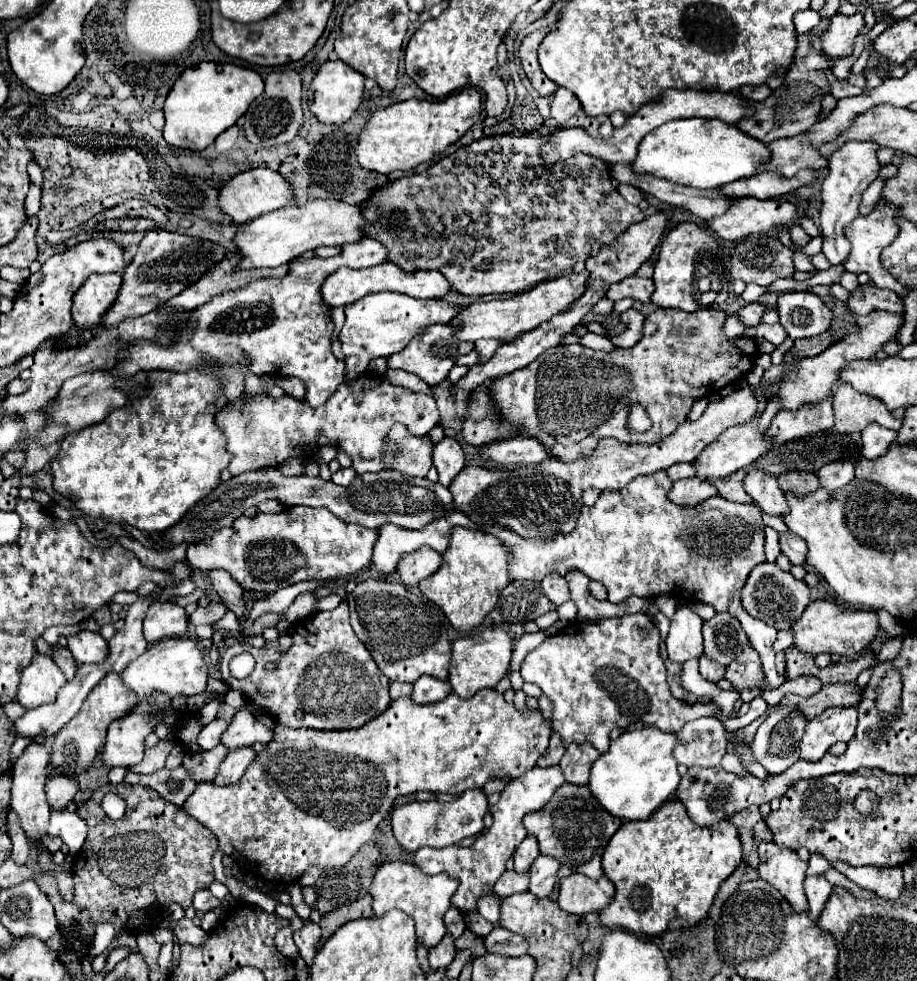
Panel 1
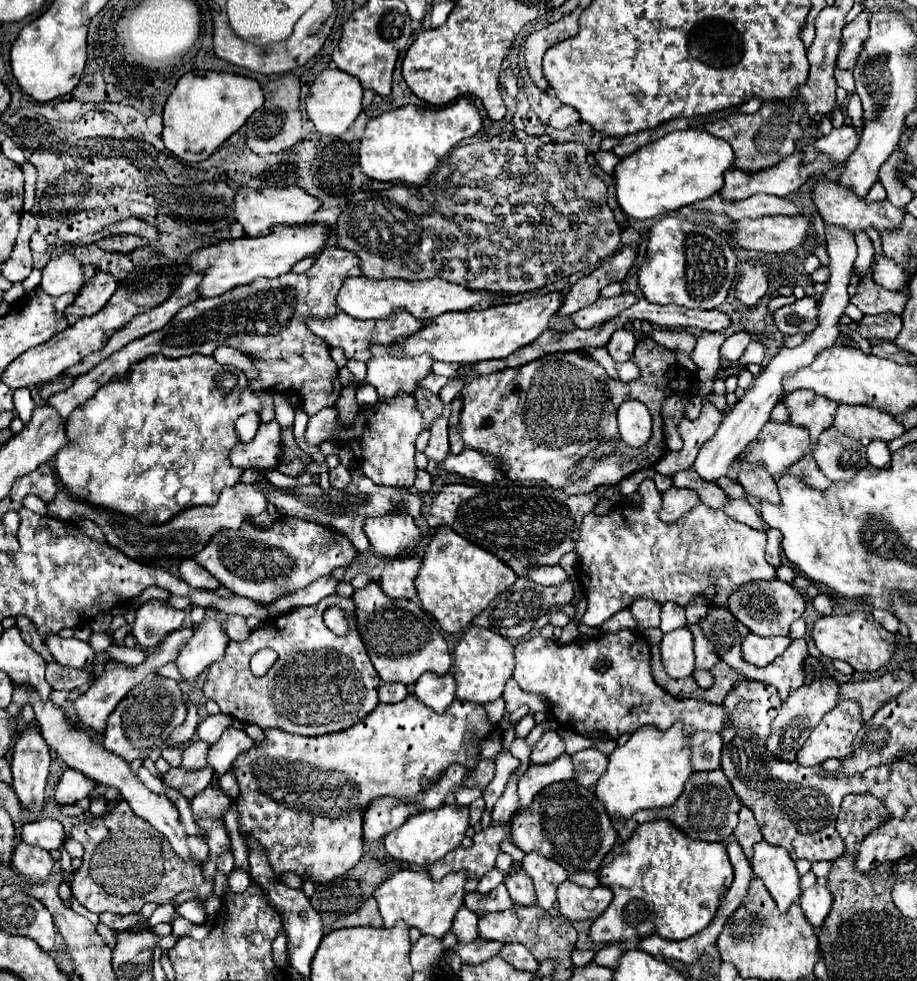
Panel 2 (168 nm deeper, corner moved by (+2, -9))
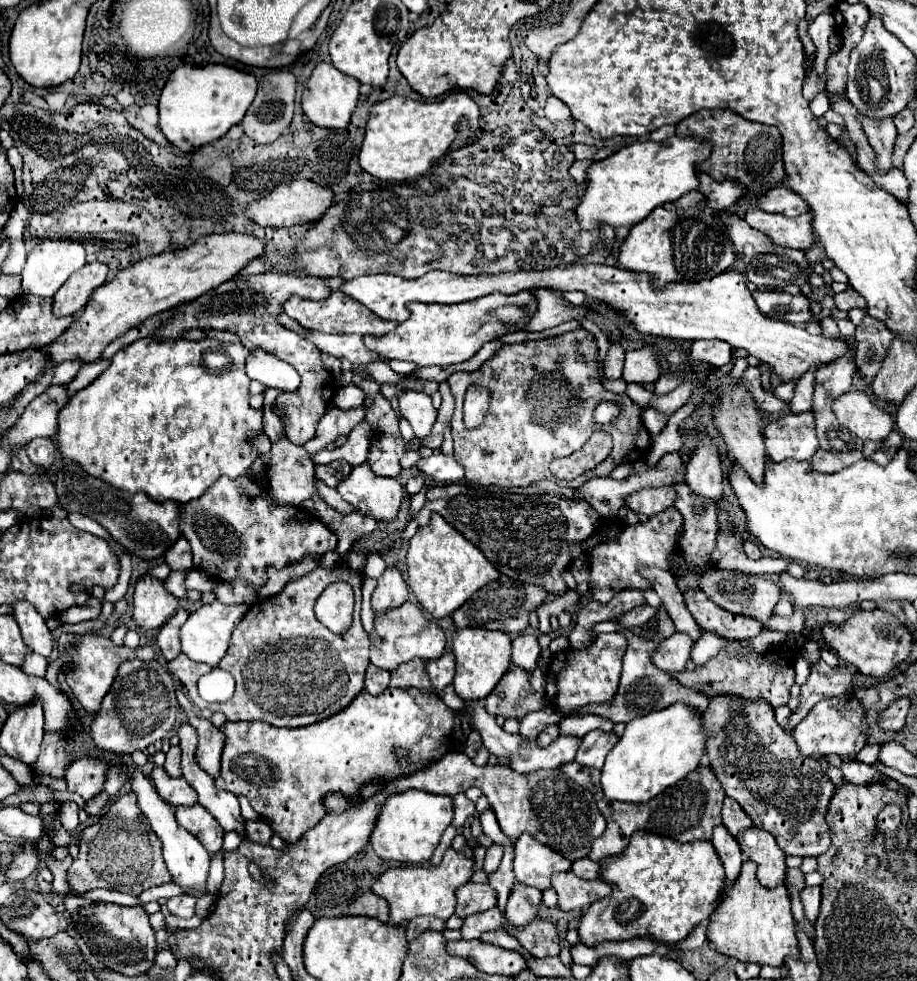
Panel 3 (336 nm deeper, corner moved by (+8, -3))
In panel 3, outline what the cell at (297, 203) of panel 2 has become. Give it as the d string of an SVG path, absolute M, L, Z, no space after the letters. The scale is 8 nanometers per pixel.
M293 180L291 184L279 184L271 194L255 202L249 202L245 216L259 226L281 228L281 226L295 226L319 220L331 204L333 204L333 192L329 188L323 188L311 180Z

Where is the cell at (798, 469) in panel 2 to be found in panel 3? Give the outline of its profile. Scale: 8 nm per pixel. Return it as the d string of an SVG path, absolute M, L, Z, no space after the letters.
M819 450L809 462L811 462L811 466L813 466L815 470L819 470L821 474L833 474L833 472L839 472L839 470L845 468L843 462L841 462L837 456L833 456L831 452L823 452L823 450Z

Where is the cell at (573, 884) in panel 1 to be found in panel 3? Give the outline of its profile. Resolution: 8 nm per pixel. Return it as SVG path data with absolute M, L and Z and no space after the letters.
M555 872L551 876L551 886L559 896L557 906L563 912L585 910L599 898L605 898L611 894L611 886L601 878L581 880L573 872Z

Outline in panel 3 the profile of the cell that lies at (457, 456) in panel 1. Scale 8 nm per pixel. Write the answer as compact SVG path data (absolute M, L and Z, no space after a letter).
M403 392L399 396L401 414L409 420L415 436L427 438L437 418L437 410L431 404L431 396L421 392Z

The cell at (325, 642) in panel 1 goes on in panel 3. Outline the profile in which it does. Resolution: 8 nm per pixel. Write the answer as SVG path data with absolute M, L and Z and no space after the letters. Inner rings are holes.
M347 566L317 568L299 580L287 582L279 594L275 594L267 600L257 600L249 608L249 612L245 614L241 624L233 630L229 650L225 654L225 658L219 662L219 668L231 672L237 682L235 694L229 702L207 704L199 698L197 680L201 678L201 674L205 674L209 670L207 664L193 662L185 654L179 654L175 660L171 660L167 664L169 672L175 674L175 678L179 678L185 684L187 696L189 696L189 700L195 702L195 706L199 706L199 708L209 706L213 712L223 712L229 720L263 720L271 726L287 726L287 728L309 726L309 724L321 722L321 720L345 710L355 700L355 696L359 696L363 692L363 678L365 678L365 672L369 666L369 644L371 642L369 642L367 632L363 630L361 616L359 616L361 614L361 584L363 584L361 574ZM333 582L347 582L353 586L355 605L352 623L347 634L333 634L331 630L323 628L323 624L313 616L315 600Z

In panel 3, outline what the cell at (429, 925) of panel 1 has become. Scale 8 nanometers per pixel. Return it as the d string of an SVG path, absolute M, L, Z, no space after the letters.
M449 848L439 866L397 866L383 872L375 884L373 892L387 900L389 904L389 924L399 924L401 920L413 920L417 916L437 916L447 920L455 912L455 890L471 880L473 860L465 858L461 852Z

